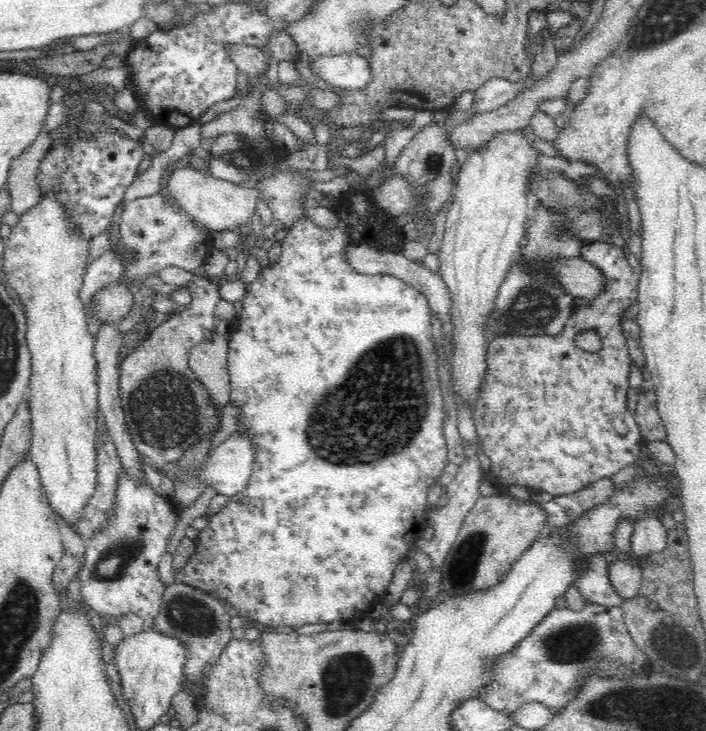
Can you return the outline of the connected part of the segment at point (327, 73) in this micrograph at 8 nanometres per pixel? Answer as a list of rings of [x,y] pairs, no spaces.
[[[359,55],[324,56],[310,62],[312,73],[334,87],[362,90],[372,80],[368,59]]]

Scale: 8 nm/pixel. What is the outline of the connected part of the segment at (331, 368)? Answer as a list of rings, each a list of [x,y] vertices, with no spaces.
[[[345,196],[340,201],[340,204],[335,207],[335,214],[337,215],[340,222],[344,222],[344,226],[336,229],[330,228],[320,228],[317,226],[306,214],[300,217],[296,222],[292,223],[286,231],[287,234],[281,246],[281,255],[277,260],[277,263],[268,266],[266,269],[262,269],[259,273],[257,279],[250,284],[246,284],[246,296],[242,300],[243,311],[240,316],[236,316],[230,324],[230,338],[228,339],[228,373],[230,373],[230,386],[232,386],[232,402],[238,404],[242,408],[242,430],[246,430],[250,436],[251,440],[256,442],[255,448],[257,450],[255,464],[253,465],[252,477],[250,478],[249,484],[246,485],[244,491],[238,492],[236,496],[230,496],[227,505],[221,509],[218,513],[209,516],[209,527],[205,531],[200,531],[199,537],[194,540],[196,544],[195,553],[191,558],[187,559],[187,563],[183,566],[183,569],[177,574],[175,573],[176,581],[190,585],[204,594],[209,594],[214,598],[220,600],[225,598],[228,604],[231,604],[234,608],[236,614],[243,617],[244,620],[254,620],[260,624],[265,624],[269,627],[278,626],[304,626],[304,624],[318,624],[318,623],[332,623],[334,620],[339,621],[349,621],[360,619],[367,614],[369,609],[379,600],[381,600],[386,593],[388,586],[392,582],[392,577],[394,576],[394,570],[396,566],[400,564],[406,558],[406,552],[410,549],[409,545],[406,548],[400,548],[398,546],[398,540],[404,538],[408,532],[417,533],[419,530],[416,524],[416,512],[418,510],[426,510],[429,508],[428,502],[426,501],[426,496],[428,496],[428,490],[432,486],[436,486],[439,483],[439,479],[442,476],[443,470],[446,464],[449,462],[447,457],[447,445],[444,438],[443,424],[444,424],[444,398],[442,397],[442,390],[440,389],[440,378],[438,377],[438,355],[436,355],[436,346],[434,345],[434,339],[432,337],[432,322],[430,321],[431,308],[429,307],[429,302],[427,301],[426,295],[423,295],[419,290],[416,290],[410,284],[396,278],[396,276],[385,275],[385,274],[360,274],[356,272],[348,257],[346,257],[346,248],[348,244],[373,244],[374,246],[382,247],[383,244],[388,242],[388,236],[393,234],[400,239],[399,226],[394,226],[390,223],[390,217],[392,215],[387,214],[386,210],[382,207],[372,207],[371,217],[369,220],[360,220],[360,217],[354,213],[353,204],[350,203],[352,198]]]

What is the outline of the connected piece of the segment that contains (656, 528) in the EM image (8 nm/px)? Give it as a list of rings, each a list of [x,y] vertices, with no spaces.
[[[642,517],[634,524],[629,552],[638,558],[662,552],[667,546],[667,540],[667,530],[658,517]]]

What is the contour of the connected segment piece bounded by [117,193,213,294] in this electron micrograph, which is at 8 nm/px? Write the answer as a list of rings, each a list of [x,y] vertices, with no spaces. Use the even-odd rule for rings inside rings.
[[[158,193],[125,204],[119,224],[119,237],[117,248],[121,252],[133,252],[133,261],[123,263],[125,275],[120,280],[133,294],[140,290],[140,282],[144,282],[144,278],[158,277],[160,270],[166,266],[178,266],[190,272],[196,270],[203,264],[205,251],[213,246],[209,233],[198,230],[194,219],[184,213],[174,199]]]

